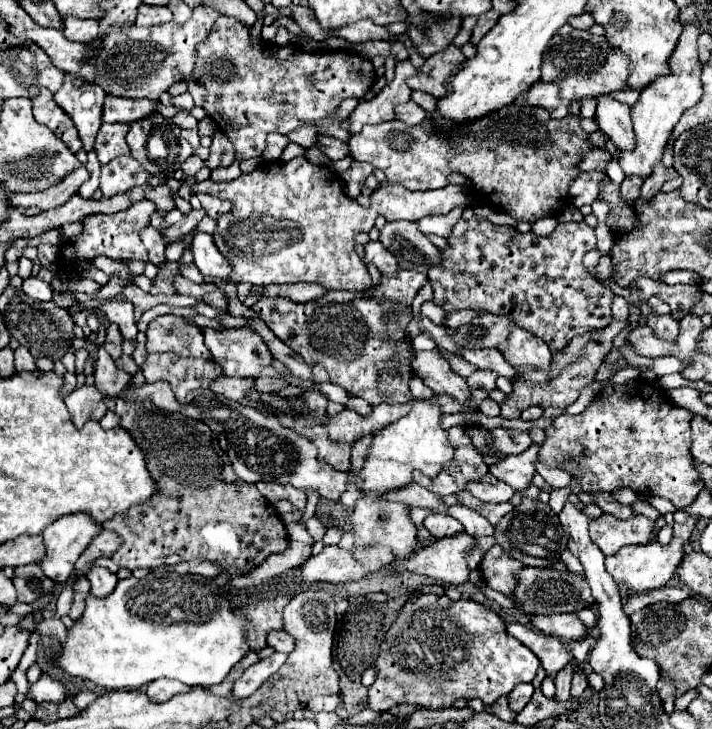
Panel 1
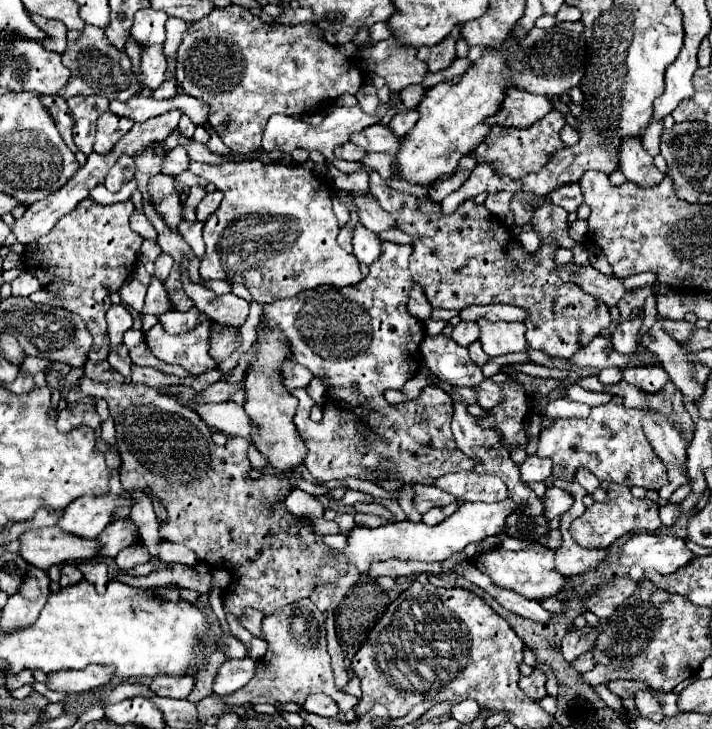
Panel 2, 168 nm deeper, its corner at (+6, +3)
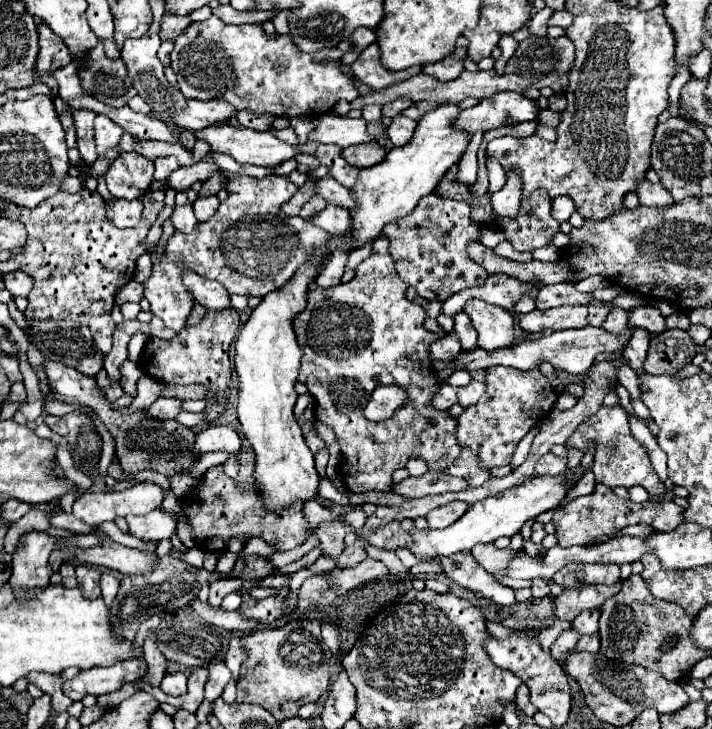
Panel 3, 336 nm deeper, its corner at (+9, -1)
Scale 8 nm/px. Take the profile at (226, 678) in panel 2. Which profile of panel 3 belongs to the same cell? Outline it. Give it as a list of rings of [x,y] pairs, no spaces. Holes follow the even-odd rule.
[[[225,663],[209,665],[209,679],[205,683],[205,699],[215,701],[223,693],[229,679],[231,679],[231,671],[225,667]]]

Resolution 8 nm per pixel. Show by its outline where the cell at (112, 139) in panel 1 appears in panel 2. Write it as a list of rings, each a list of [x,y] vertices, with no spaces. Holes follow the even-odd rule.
[[[110,111],[102,113],[96,121],[96,143],[94,143],[94,151],[98,155],[106,155],[114,149],[114,145],[130,131],[130,127],[134,125],[132,119],[124,119],[118,115],[112,115]]]

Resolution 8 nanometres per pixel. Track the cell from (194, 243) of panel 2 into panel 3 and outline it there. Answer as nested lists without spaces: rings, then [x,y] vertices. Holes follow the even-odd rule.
[[[185,203],[185,205],[175,205],[173,209],[173,215],[171,215],[171,221],[175,225],[175,229],[179,231],[193,231],[193,227],[197,225],[197,219],[193,215],[193,205],[191,203]]]

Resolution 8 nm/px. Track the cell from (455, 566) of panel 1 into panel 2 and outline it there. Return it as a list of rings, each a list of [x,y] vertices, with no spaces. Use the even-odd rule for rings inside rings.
[[[386,559],[384,563],[372,563],[372,571],[368,571],[370,577],[382,577],[382,575],[410,575],[410,573],[442,573],[440,561],[404,561],[404,559]]]

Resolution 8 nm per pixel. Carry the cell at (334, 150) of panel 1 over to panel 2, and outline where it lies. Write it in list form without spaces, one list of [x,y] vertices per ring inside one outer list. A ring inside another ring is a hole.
[[[346,143],[346,145],[338,145],[334,149],[334,155],[346,161],[360,161],[366,155],[366,151],[360,151],[360,147],[356,147],[354,143]]]

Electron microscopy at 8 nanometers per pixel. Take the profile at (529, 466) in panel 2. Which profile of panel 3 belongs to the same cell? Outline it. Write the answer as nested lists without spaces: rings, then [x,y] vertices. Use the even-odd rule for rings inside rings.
[[[549,453],[537,461],[535,473],[537,475],[563,475],[565,469],[567,469],[567,457],[557,457]]]

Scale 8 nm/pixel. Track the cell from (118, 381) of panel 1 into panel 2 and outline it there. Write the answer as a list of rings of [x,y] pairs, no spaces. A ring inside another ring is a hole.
[[[86,361],[86,365],[84,365],[84,377],[92,379],[92,381],[100,381],[100,383],[106,383],[106,381],[118,381],[118,383],[122,383],[124,381],[124,377],[120,377],[106,361],[98,361],[98,363]]]

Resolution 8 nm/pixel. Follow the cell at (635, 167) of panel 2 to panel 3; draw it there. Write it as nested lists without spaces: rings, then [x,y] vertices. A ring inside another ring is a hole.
[[[641,181],[637,185],[637,195],[641,199],[641,205],[645,207],[671,207],[675,201],[673,197],[669,195],[669,191],[665,191],[665,187],[659,185],[653,185],[649,181]]]

